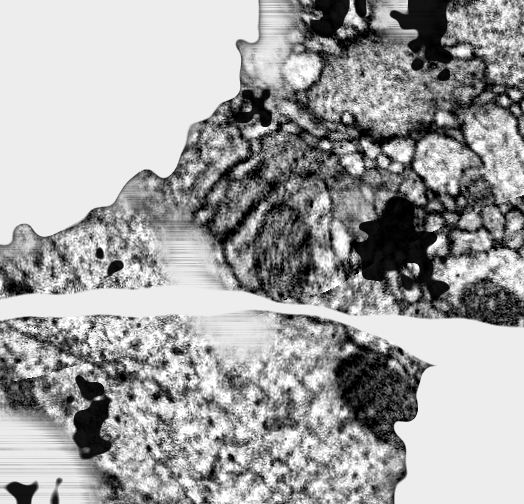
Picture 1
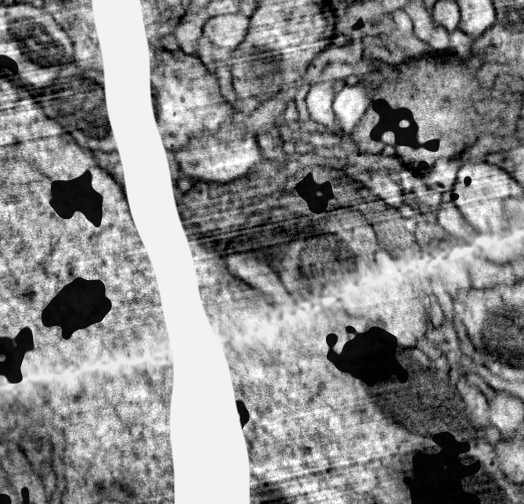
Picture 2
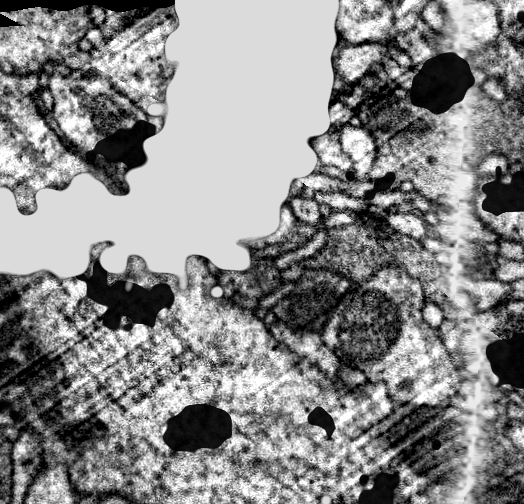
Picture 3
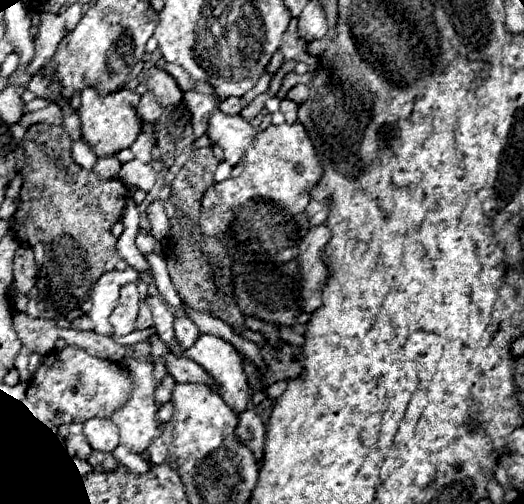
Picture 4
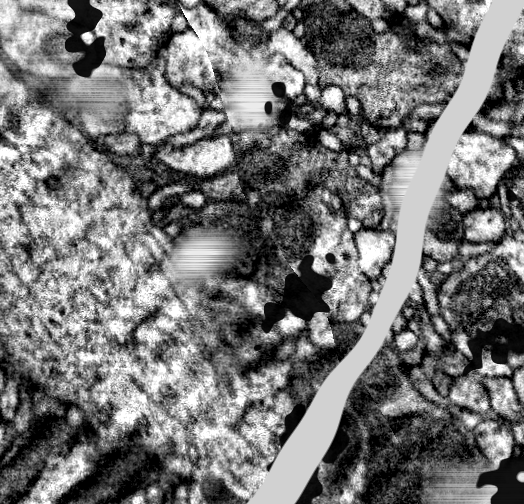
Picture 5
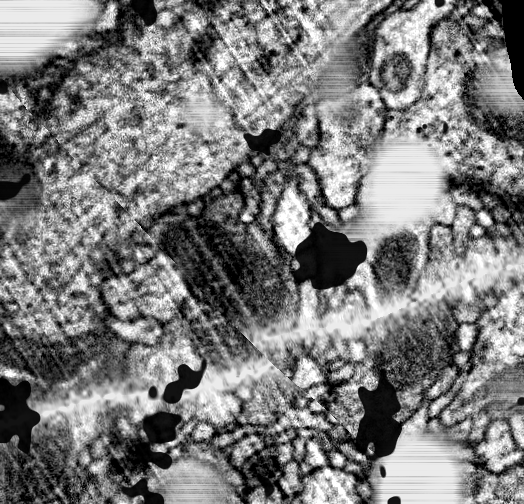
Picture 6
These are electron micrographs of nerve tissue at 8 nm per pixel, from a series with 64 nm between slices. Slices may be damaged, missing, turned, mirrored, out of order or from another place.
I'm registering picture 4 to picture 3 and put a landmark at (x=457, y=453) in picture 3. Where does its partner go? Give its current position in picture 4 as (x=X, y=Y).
(x=336, y=96)

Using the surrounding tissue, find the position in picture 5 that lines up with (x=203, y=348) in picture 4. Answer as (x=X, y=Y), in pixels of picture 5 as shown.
(x=221, y=147)

